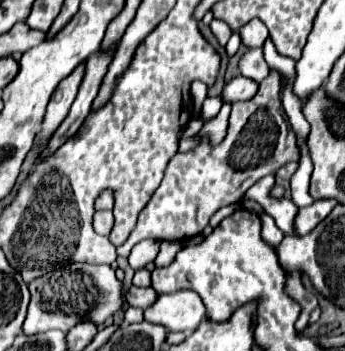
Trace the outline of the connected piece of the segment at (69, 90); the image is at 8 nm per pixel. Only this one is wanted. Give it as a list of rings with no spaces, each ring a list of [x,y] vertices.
[[[81,62],[75,72],[71,72],[71,76],[67,76],[59,88],[55,90],[55,94],[51,96],[49,100],[49,106],[47,106],[47,114],[45,114],[45,120],[43,120],[43,128],[35,140],[35,144],[43,142],[47,144],[47,140],[51,138],[51,134],[55,132],[55,128],[65,120],[75,96],[77,96],[77,90],[79,90],[79,84],[85,76],[85,62]]]

